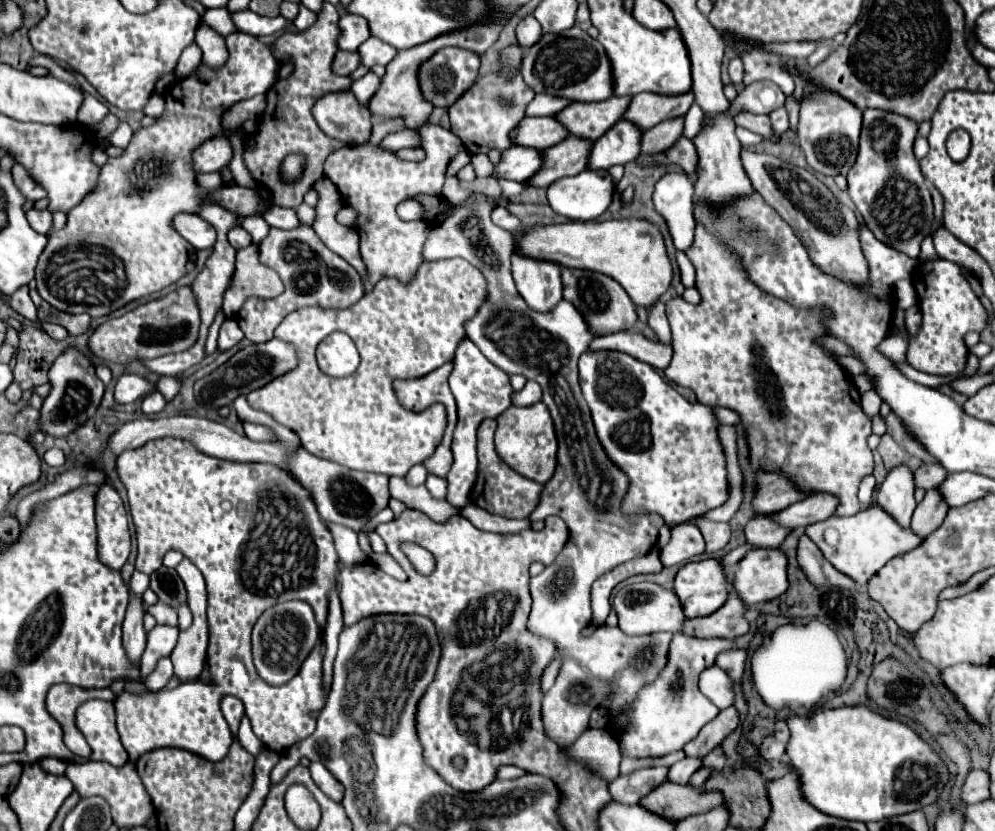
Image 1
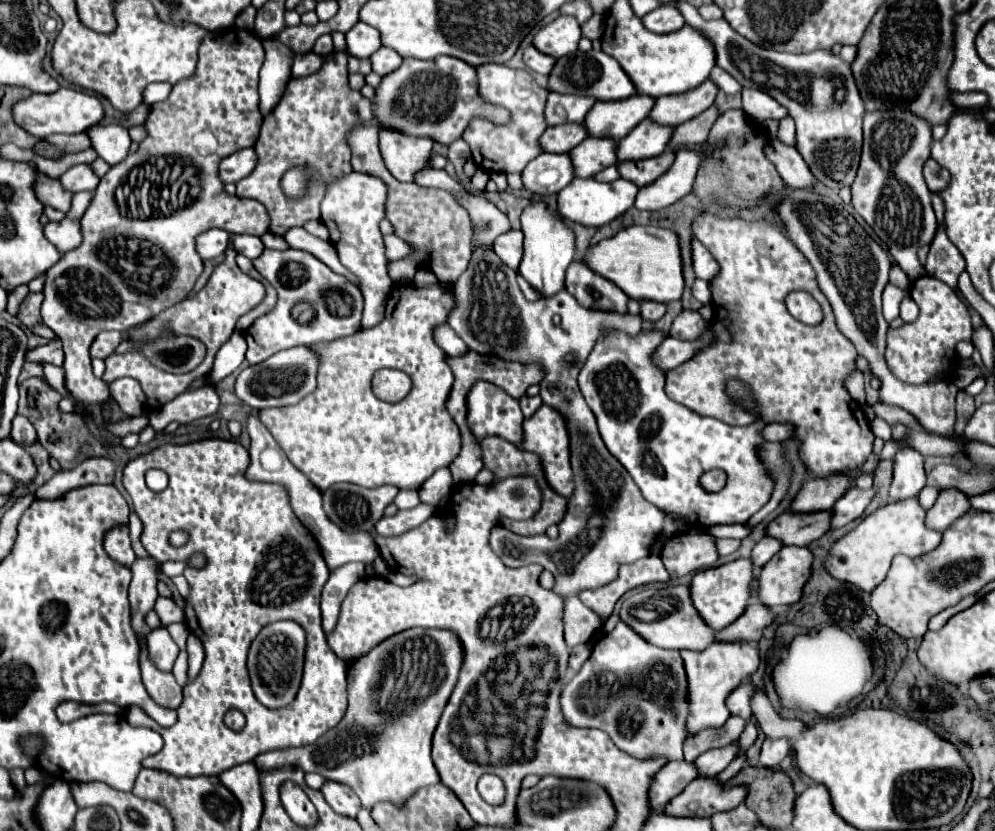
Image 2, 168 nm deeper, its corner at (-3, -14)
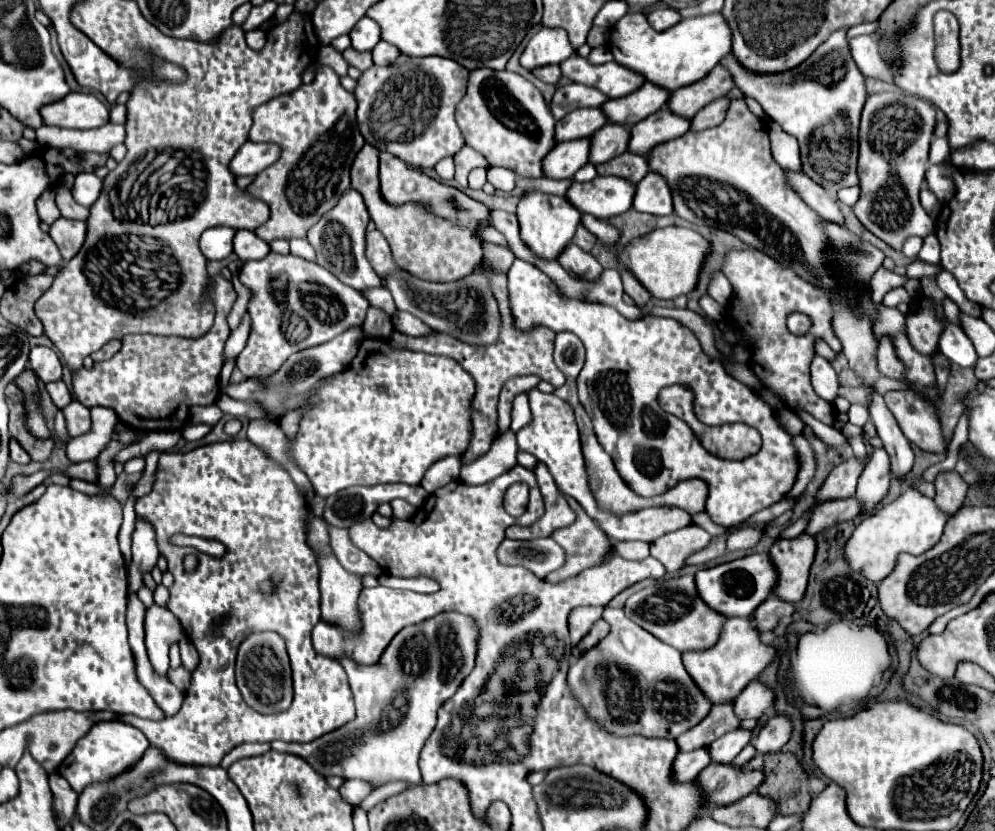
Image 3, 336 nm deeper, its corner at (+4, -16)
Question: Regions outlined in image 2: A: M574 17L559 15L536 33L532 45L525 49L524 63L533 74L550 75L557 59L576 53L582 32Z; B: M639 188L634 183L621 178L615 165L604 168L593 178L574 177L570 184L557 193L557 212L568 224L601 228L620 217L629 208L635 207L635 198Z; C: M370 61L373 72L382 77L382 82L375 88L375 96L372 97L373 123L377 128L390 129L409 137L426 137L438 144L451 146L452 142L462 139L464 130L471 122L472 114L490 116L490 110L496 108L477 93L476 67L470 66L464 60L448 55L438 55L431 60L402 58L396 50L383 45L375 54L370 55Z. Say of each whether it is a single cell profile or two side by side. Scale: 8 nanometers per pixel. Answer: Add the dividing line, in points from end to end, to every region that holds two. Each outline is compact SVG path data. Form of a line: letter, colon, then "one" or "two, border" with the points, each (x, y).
A: two, border (532, 45), (542, 53), (546, 53), (556, 59)
B: two, border (620, 177), (612, 181), (598, 181), (592, 178)
C: two, border (403, 58), (400, 65), (381, 76)

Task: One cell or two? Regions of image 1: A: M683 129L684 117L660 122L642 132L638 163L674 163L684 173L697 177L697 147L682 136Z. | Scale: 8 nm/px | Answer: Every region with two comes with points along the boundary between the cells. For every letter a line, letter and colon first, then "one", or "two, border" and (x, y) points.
A: two, border (681, 134), (670, 147), (659, 154), (647, 157), (644, 154), (640, 155)

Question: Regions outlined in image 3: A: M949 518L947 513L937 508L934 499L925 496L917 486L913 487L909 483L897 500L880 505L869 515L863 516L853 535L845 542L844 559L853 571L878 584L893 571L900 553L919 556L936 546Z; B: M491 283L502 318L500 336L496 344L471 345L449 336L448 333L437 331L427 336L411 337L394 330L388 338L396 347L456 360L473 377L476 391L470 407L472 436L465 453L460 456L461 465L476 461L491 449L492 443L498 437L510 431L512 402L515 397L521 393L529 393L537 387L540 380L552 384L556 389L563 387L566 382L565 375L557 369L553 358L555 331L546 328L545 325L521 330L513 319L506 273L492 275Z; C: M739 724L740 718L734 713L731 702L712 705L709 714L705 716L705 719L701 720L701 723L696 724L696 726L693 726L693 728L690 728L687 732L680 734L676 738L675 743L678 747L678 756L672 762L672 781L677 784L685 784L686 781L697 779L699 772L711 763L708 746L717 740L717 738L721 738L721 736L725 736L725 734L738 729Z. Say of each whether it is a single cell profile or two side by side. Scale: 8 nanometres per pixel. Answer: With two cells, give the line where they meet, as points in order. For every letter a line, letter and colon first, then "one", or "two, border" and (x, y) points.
A: one
B: two, border (540, 379), (531, 374), (511, 377), (502, 386), (496, 406), (497, 437)
C: two, border (707, 748), (699, 747), (678, 753)

